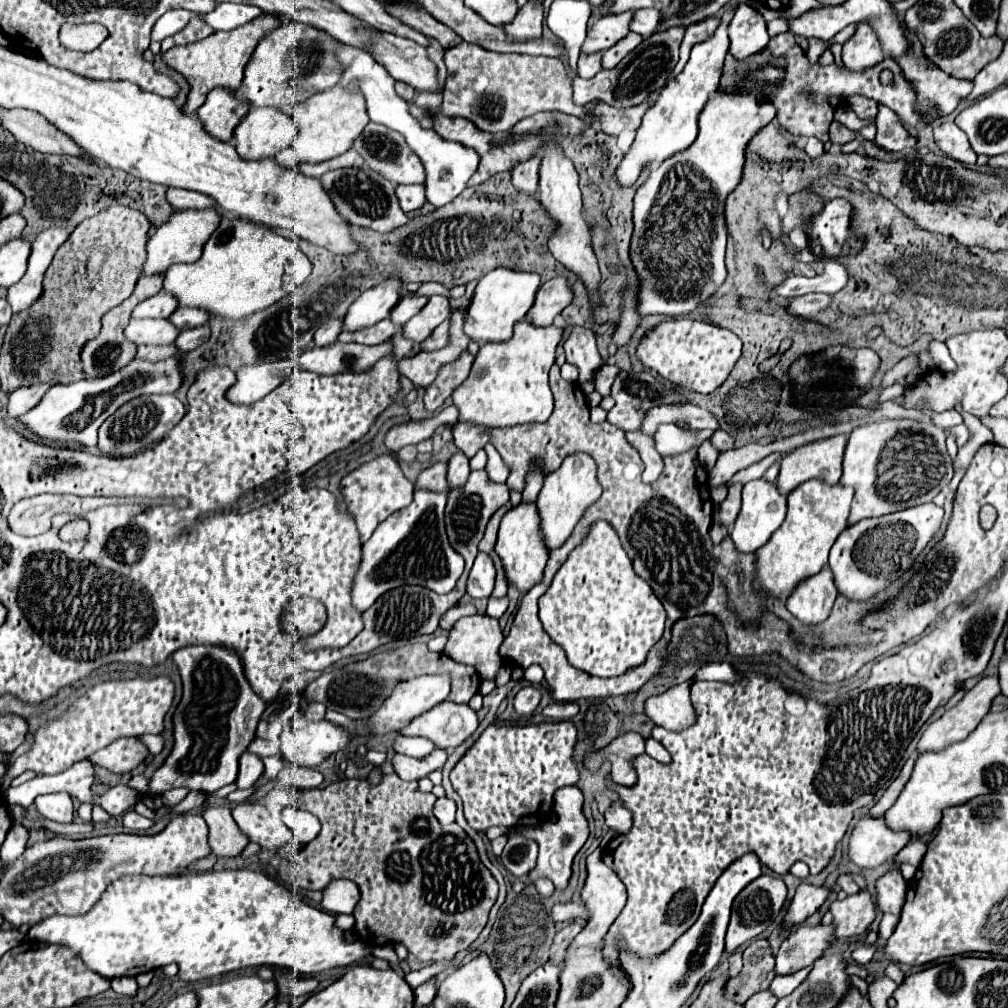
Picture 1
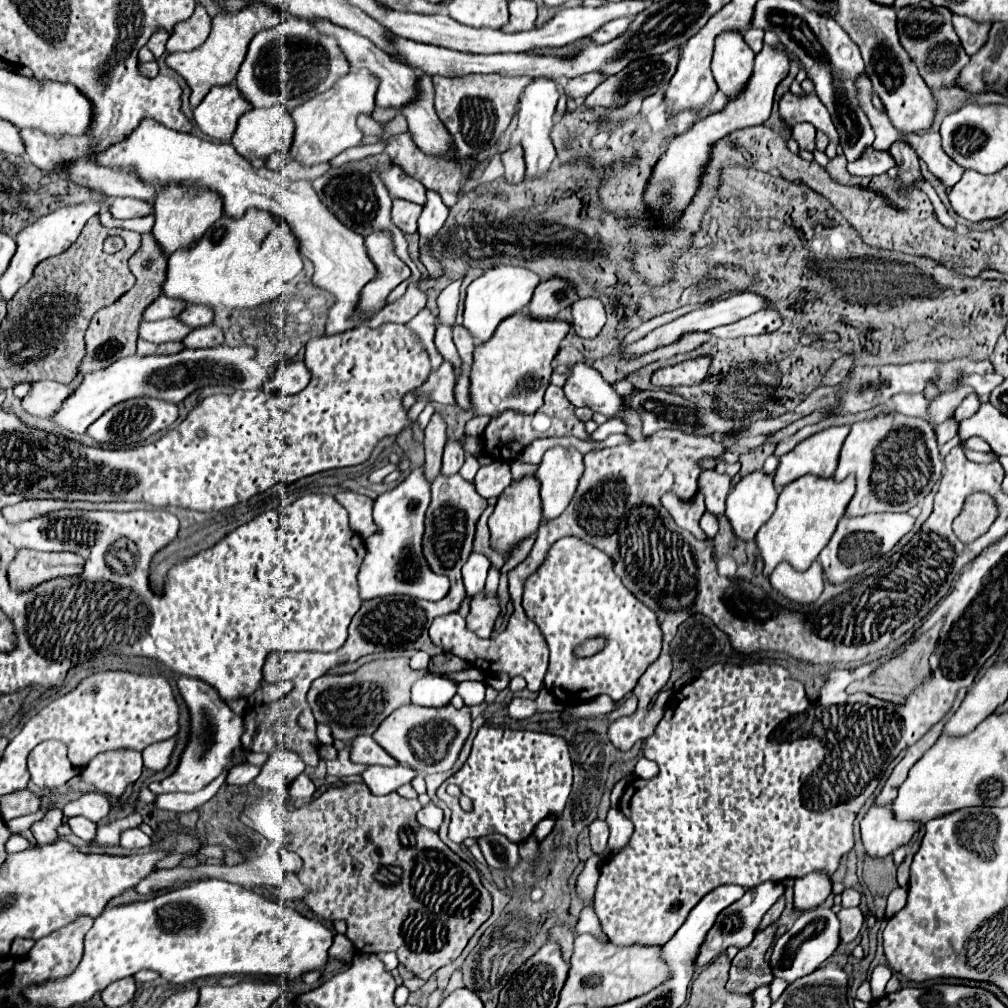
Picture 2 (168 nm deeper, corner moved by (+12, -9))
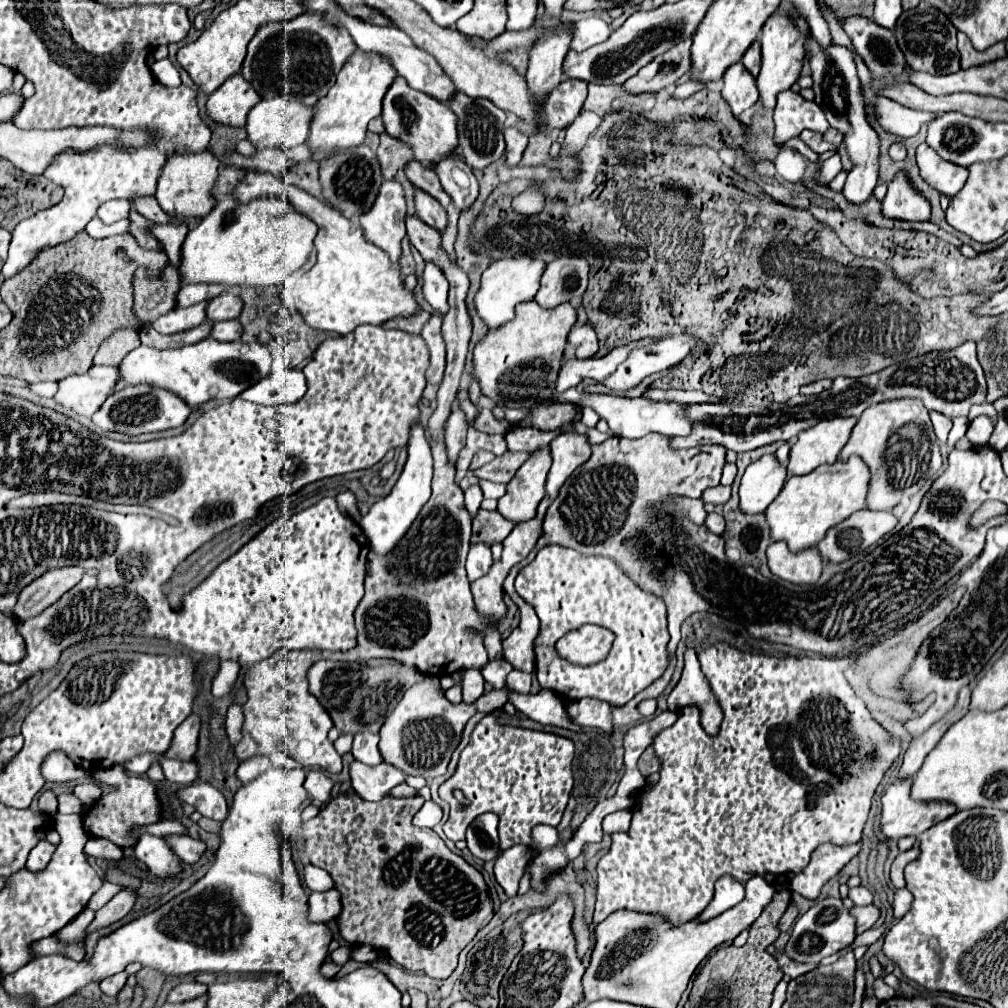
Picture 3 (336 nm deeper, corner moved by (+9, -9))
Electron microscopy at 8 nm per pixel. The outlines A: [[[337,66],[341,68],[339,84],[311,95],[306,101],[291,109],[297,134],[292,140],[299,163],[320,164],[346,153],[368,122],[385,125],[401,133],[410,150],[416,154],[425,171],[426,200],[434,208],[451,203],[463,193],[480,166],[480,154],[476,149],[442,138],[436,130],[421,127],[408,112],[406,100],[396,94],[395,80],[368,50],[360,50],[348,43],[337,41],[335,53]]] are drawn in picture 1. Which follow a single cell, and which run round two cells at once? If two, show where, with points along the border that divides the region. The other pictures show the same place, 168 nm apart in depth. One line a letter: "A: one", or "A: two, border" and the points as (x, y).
A: two, border (338, 84), (345, 87), (352, 85), (364, 97), (366, 113), (370, 120)

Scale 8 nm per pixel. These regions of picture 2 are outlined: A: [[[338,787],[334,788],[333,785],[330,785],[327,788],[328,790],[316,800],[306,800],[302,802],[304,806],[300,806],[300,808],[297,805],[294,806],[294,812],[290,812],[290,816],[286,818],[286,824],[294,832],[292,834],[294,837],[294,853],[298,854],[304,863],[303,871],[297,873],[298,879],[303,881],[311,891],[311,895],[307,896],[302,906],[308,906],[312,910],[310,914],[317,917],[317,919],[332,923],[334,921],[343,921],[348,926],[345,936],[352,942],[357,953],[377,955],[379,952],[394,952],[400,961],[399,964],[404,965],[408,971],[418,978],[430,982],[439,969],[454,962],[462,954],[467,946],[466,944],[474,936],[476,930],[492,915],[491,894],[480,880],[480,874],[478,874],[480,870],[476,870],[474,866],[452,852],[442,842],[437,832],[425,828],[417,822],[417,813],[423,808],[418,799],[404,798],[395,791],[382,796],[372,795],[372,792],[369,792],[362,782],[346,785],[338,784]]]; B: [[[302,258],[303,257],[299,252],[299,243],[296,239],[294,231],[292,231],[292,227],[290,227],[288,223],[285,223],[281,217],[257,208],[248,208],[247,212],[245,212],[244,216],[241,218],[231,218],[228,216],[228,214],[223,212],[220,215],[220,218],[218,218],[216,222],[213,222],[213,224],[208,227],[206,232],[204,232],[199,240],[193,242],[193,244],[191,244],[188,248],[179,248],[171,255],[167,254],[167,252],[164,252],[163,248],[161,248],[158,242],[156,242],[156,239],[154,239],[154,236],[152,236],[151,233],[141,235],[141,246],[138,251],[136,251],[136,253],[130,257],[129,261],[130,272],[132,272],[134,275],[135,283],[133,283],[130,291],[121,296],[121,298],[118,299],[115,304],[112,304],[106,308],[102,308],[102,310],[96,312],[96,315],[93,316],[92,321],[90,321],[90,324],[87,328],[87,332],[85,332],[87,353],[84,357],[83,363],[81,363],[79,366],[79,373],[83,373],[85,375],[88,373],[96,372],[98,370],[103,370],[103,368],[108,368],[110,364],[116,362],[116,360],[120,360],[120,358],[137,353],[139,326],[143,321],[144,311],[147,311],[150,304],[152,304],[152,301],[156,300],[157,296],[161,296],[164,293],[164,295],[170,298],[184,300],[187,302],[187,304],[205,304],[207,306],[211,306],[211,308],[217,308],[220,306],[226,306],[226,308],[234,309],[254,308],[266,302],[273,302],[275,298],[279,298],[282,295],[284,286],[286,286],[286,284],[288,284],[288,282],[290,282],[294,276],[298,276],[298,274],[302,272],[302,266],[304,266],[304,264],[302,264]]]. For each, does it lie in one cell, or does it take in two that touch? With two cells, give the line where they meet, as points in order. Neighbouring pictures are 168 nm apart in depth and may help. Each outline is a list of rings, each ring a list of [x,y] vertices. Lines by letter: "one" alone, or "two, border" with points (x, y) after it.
A: one
B: two, border (169, 255), (167, 257), (165, 279), (161, 288), (163, 292)

